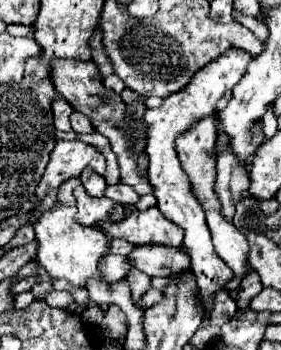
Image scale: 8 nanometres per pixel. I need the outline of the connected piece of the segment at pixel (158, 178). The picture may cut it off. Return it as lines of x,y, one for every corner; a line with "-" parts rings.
229,48
219,58
209,62
205,68
195,72
191,82
183,90
167,96
159,108
147,110
143,116
143,120
149,124
149,138
147,138
147,150
145,150
149,156
149,182
155,188
155,198
157,198
159,210
171,222
175,222
177,226
181,226
185,230
183,246
185,246
187,254
191,256
191,272
197,280
199,294
203,296
203,300
209,300
213,296
213,292
221,290
223,284
233,278
233,272
231,272
231,268
227,268
227,264
223,264
223,260
217,256
217,252
213,248
211,234
209,234
209,228
205,222
205,212
191,192
191,184
179,164
179,156
175,156
175,140
179,138
179,132
187,132
187,128
191,128
191,124
203,120
203,116
215,114
215,104
221,100
221,96
227,90
231,90
241,80
243,72
247,70
249,60
253,60
253,56
249,52
245,52
241,48

